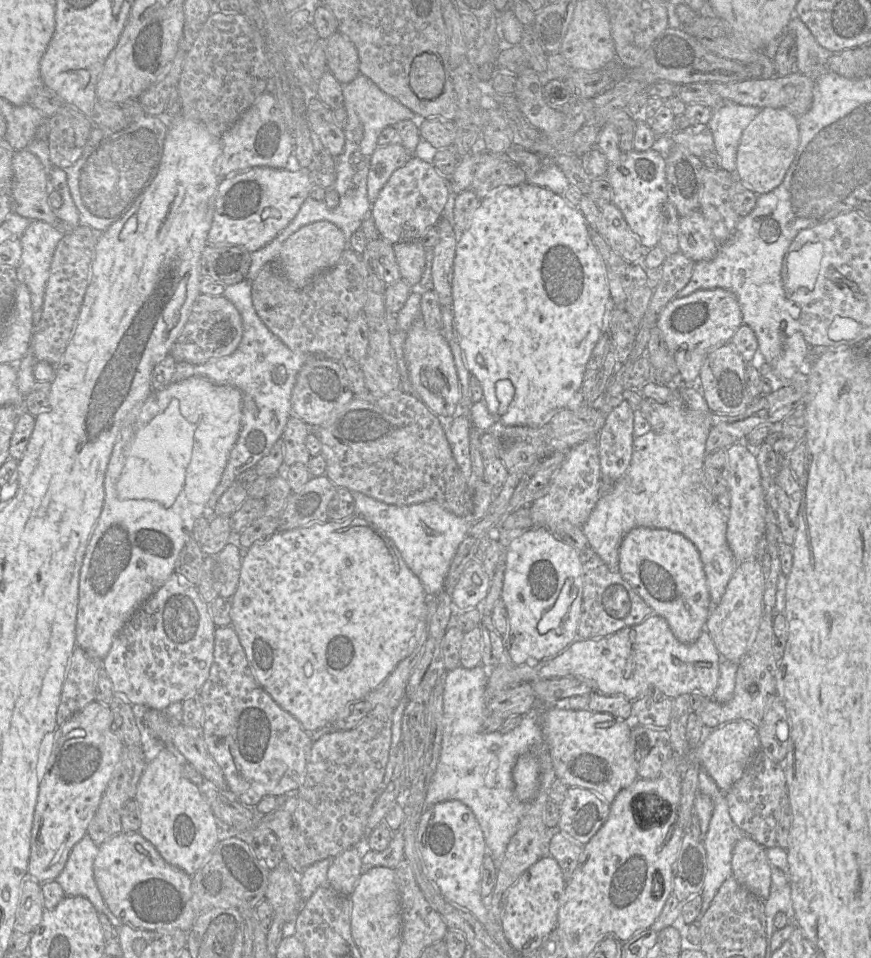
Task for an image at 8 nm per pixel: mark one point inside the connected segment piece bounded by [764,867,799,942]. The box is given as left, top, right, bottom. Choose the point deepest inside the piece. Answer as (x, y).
(779, 900)

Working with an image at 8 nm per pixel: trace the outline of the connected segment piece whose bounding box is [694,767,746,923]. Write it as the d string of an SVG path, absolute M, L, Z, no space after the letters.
M701 767L698 772L699 791L709 796L714 804L713 814L709 823L708 832L703 839L703 844L707 855L707 874L704 881L703 889L700 893L702 896L702 908L697 923L708 910L713 898L717 894L722 884L732 876L732 856L735 844L746 834L733 821L730 813L728 802L723 793L711 776Z

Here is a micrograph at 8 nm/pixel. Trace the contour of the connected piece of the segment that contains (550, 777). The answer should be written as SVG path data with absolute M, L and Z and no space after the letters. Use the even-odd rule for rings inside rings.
M480 664L470 669L460 666L445 673L440 757L428 789L425 807L447 800L459 800L467 805L483 831L487 851L498 869L509 841L520 827L521 819L543 819L549 790L558 778L541 729L540 712L548 707L543 702L538 702L538 706L527 712L520 724L509 732L481 732L482 723L490 714L485 698L489 669ZM527 752L538 757L541 772L536 796L531 801L521 802L515 793L512 772L519 756Z

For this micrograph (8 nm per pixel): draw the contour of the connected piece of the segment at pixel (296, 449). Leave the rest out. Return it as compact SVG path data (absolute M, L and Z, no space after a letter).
M292 414L282 433L284 446L284 466L294 464L307 465L311 455L306 446L306 438L311 433L311 428L302 419Z

